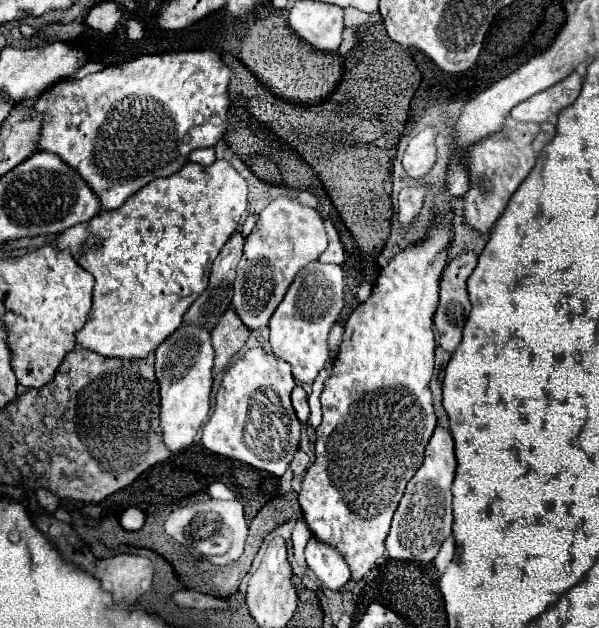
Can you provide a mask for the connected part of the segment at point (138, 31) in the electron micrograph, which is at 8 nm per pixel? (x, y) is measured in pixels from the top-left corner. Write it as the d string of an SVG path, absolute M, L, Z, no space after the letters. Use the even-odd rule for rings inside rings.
M130 18L126 24L124 24L124 34L130 38L130 40L140 40L144 36L144 28L138 20Z

